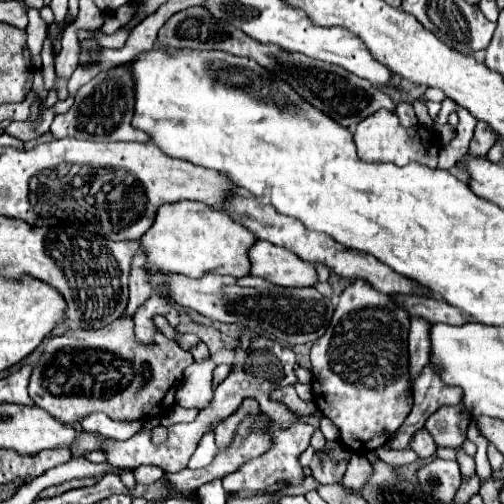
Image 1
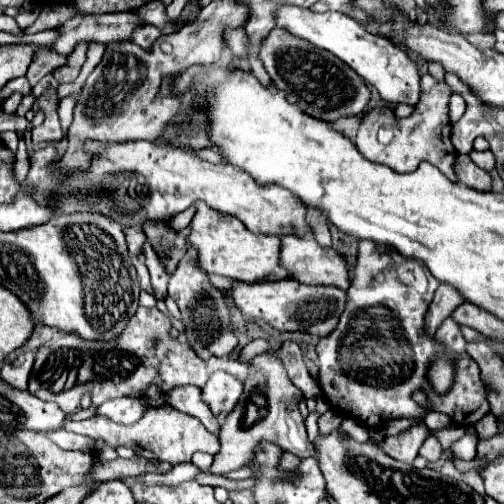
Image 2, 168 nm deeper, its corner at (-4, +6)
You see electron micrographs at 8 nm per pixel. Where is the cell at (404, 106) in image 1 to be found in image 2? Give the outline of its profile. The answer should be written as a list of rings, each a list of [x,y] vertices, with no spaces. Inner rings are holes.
[[[286,3],[286,5],[278,5],[278,9],[274,11],[274,21],[276,27],[288,31],[290,35],[304,39],[320,49],[332,51],[336,57],[344,59],[366,83],[374,85],[382,95],[382,99],[386,99],[388,103],[392,105],[418,103],[420,75],[410,55],[404,53],[404,49],[396,49],[396,45],[392,45],[388,39],[368,33],[352,17],[346,17],[344,13],[314,13],[310,9]]]

